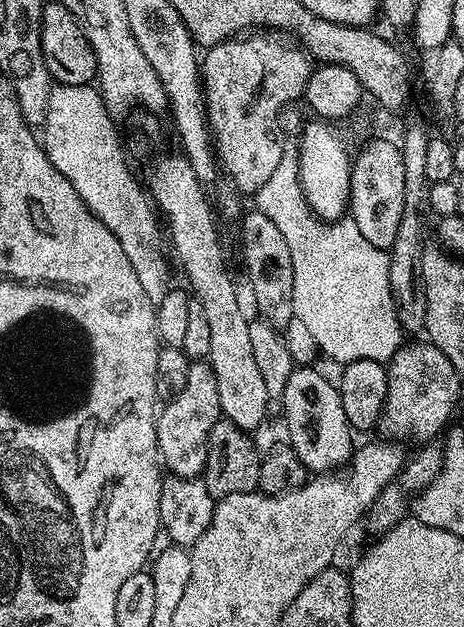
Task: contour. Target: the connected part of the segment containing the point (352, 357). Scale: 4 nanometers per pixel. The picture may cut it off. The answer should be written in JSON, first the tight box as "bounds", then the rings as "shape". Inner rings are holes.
{"bounds":[256,152,404,364],"shape":[[[294,152],[283,153],[280,164],[276,164],[276,172],[268,176],[268,180],[256,195],[257,213],[268,216],[276,228],[280,228],[284,240],[288,240],[288,252],[292,256],[292,308],[297,325],[306,329],[306,334],[337,364],[355,362],[356,360],[376,360],[389,363],[398,347],[403,345],[404,331],[398,319],[398,309],[392,296],[392,288],[388,280],[388,264],[390,256],[387,251],[376,248],[376,244],[368,244],[356,228],[354,219],[343,216],[333,224],[327,224],[319,218],[310,205],[298,182],[298,156]]]}

